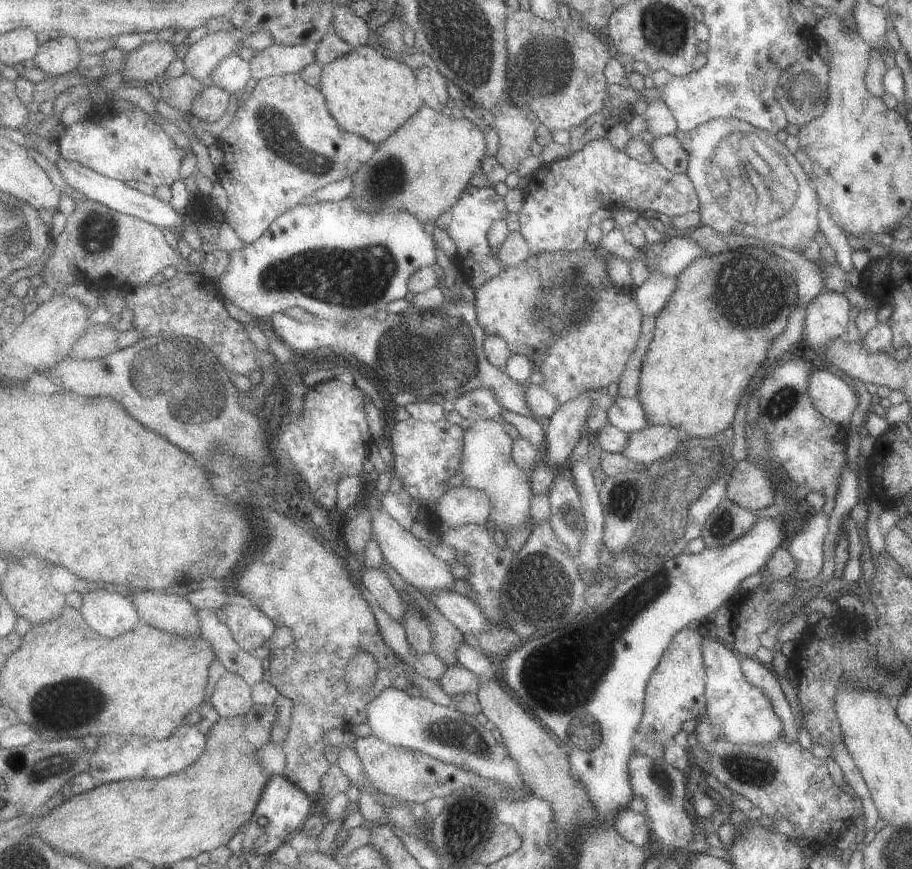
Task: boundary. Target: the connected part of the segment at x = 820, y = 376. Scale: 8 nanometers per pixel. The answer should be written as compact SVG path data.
M827 370L810 372L807 379L807 396L815 410L843 428L850 426L849 420L855 406L858 394L841 378Z

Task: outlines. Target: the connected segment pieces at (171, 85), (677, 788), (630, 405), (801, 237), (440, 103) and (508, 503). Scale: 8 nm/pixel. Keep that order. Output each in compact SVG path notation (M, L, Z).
M187 73L175 79L167 79L160 86L162 100L185 113L191 113L194 100L205 88L198 78Z
M635 748L627 761L628 779L631 785L631 790L636 797L641 797L645 801L646 809L644 810L645 818L649 823L651 834L653 834L663 845L671 845L678 850L685 848L686 844L692 838L694 825L691 824L690 817L687 815L685 809L683 809L683 803L686 798L683 794L686 793L686 777L681 771L678 771L674 766L671 766L668 762L665 762L663 757L658 759L652 759L645 756L640 748Z
M616 397L606 412L607 422L624 433L634 433L649 426L637 398Z
M757 129L755 136L757 136L757 138L761 138L761 140L763 140L763 142L765 142L765 144L767 144L767 146L775 152L775 154L779 154L779 156L783 158L788 169L791 170L791 174L795 176L799 190L797 190L797 200L793 202L793 208L791 208L787 214L783 214L781 218L777 218L777 220L769 222L769 224L765 224L765 226L747 226L747 224L745 224L744 236L753 236L753 238L759 238L759 240L763 240L768 244L778 244L780 247L797 252L796 250L799 247L803 249L803 246L815 238L815 232L818 230L818 196L814 192L813 186L808 183L801 165L797 162L795 157L793 157L791 152L787 150L783 143L779 143L774 136L771 136L763 129Z
M369 44L354 48L350 53L326 64L322 69L320 89L326 95L327 106L330 107L331 114L345 130L364 136L376 145L380 145L393 133L396 133L426 104L433 110L441 112L447 104L447 98L451 98L449 80L439 69L424 67L415 72L407 63L389 57Z
M487 419L471 423L466 430L466 446L459 472L464 475L463 485L472 486L490 494L494 502L494 510L489 526L505 534L525 523L531 527L535 524L531 518L531 502L535 496L532 489L532 473L519 468L512 455L513 449L514 439L509 436L501 420Z

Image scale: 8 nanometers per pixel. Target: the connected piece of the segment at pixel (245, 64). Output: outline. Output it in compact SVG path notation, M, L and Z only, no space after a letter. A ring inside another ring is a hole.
M237 52L224 58L210 76L213 85L219 85L231 94L244 91L253 76L251 63L241 58Z

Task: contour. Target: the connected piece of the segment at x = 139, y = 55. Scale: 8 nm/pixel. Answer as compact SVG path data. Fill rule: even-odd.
M157 40L151 43L145 43L138 49L129 53L122 71L119 72L124 79L125 86L129 82L155 82L157 76L164 76L167 66L176 60L174 47Z

